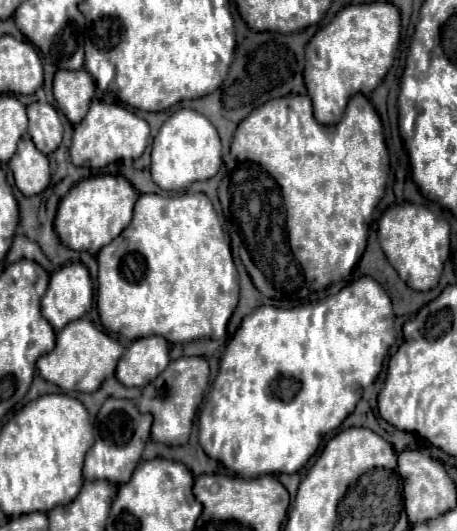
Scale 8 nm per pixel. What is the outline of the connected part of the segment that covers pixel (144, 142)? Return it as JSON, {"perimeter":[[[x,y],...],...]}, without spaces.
{"perimeter":[[[94,100],[86,118],[74,126],[74,140],[70,146],[70,158],[74,166],[82,168],[104,168],[116,160],[140,158],[148,146],[150,126],[146,120],[116,104],[104,104]]]}

